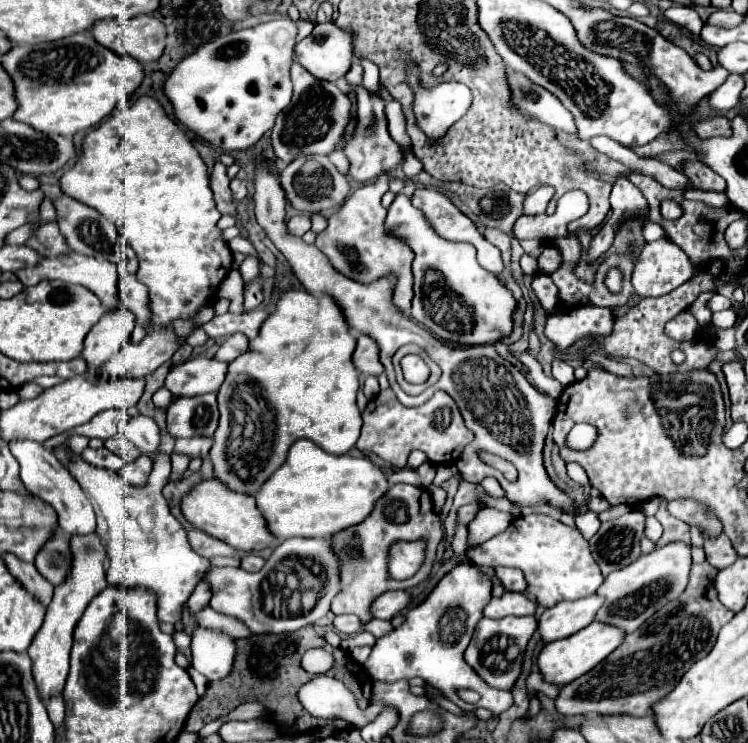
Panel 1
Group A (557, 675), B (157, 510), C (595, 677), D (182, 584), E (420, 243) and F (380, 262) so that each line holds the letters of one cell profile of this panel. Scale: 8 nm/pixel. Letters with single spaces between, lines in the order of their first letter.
A
B D
C
E
F

